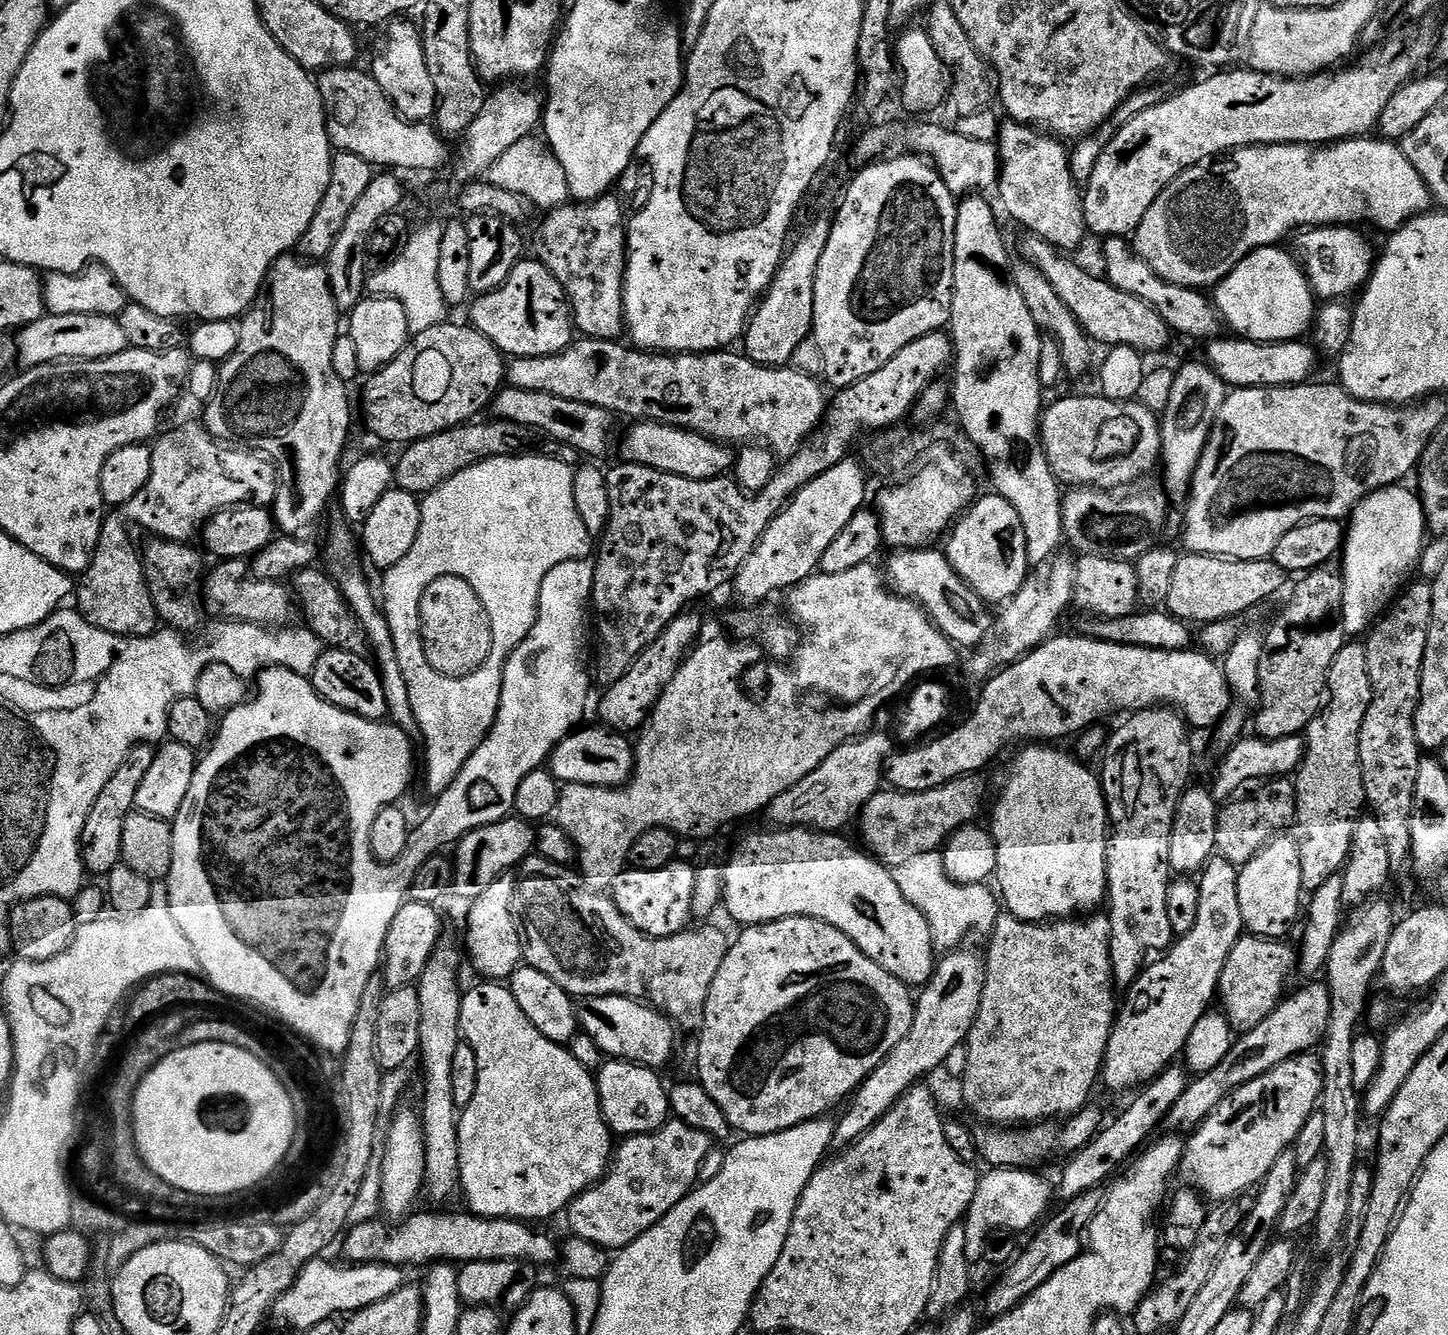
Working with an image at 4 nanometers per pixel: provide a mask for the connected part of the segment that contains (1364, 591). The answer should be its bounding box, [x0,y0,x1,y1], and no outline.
[1340,486,1426,637]

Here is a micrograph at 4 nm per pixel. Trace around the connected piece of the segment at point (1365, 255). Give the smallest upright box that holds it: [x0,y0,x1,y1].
[1295,226,1378,302]

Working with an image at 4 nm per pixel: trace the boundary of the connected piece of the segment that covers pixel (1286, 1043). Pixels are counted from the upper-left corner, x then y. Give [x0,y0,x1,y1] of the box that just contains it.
[1166,982,1332,1134]

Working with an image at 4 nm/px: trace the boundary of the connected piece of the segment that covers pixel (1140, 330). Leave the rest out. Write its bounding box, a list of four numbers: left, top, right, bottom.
[1024,235,1174,354]

